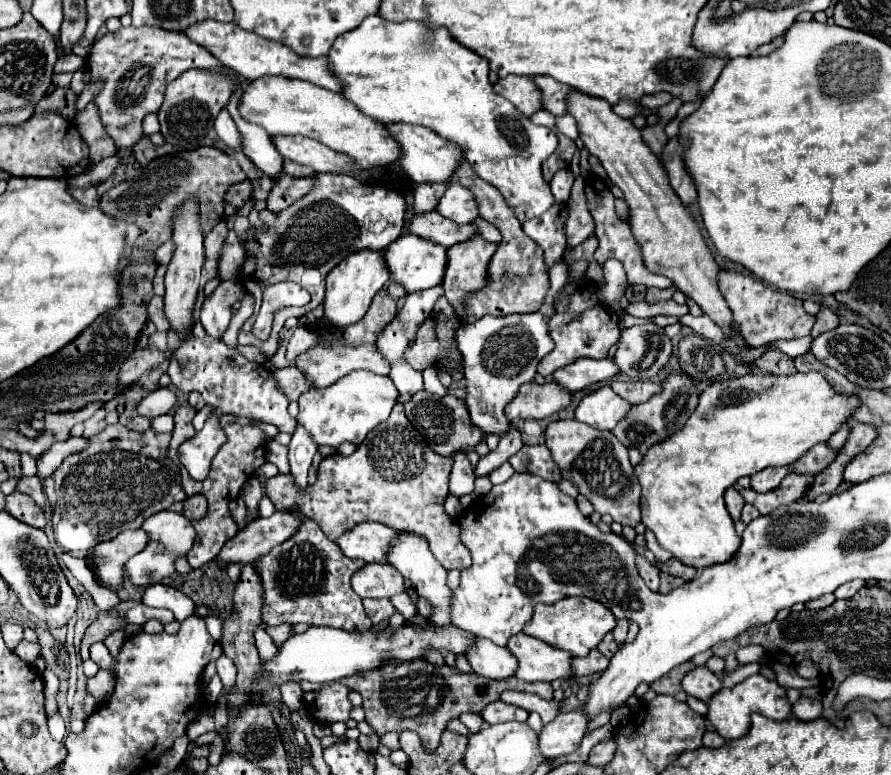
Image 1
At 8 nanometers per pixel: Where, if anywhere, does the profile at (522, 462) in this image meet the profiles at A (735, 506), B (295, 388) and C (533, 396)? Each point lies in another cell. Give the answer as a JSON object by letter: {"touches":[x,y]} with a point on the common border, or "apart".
{"A":"apart","B":"apart","C":"apart"}

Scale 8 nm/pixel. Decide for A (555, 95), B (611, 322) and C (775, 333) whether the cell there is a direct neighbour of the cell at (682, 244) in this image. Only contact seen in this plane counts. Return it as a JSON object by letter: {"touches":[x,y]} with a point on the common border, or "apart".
{"A":{"touches":[566,100]},"B":"apart","C":{"touches":[731,311]}}

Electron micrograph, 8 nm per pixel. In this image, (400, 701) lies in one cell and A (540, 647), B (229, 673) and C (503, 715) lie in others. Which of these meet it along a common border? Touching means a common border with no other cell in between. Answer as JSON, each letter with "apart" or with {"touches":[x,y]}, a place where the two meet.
{"A":{"touches":[531,682]},"B":"apart","C":{"touches":[489,703]}}

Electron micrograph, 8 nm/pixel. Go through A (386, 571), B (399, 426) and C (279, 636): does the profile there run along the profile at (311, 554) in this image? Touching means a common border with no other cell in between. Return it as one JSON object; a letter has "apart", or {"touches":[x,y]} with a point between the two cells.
{"A":{"touches":[351,584]},"B":{"touches":[315,523]},"C":{"touches":[278,625]}}

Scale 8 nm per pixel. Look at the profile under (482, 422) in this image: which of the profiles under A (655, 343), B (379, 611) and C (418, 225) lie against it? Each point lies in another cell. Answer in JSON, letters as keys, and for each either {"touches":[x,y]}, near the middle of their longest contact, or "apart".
{"A":"apart","B":"apart","C":"apart"}

